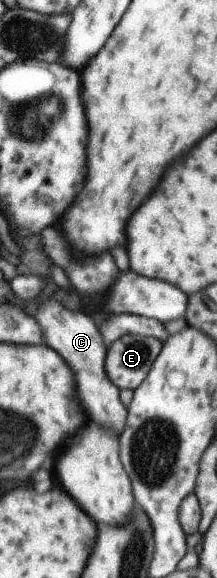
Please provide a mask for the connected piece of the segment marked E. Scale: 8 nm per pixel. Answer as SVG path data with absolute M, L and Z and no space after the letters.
M136 334L122 336L107 348L105 359L106 373L121 390L135 390L148 377L162 348L163 341L157 337Z

